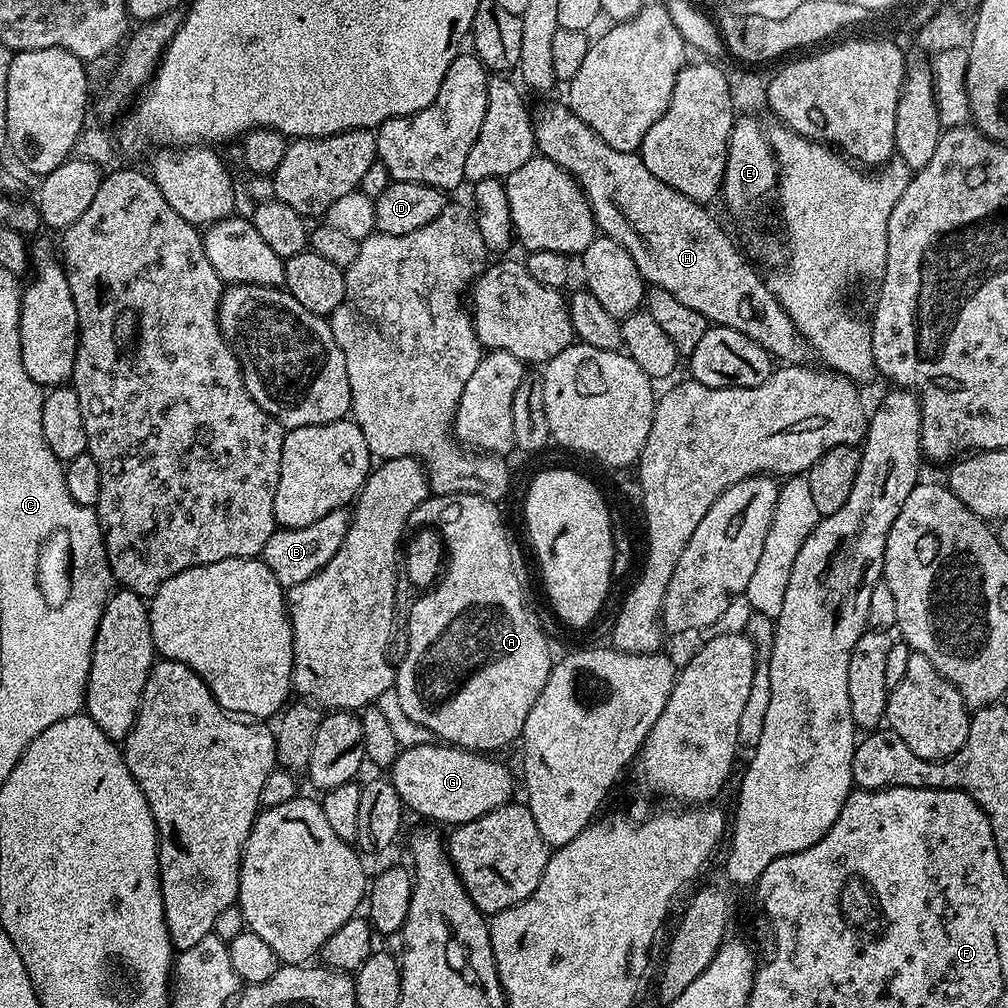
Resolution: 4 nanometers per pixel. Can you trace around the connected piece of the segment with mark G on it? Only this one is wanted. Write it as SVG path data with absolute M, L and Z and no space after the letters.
M429 742L401 750L392 763L390 779L409 813L417 812L428 820L437 820L440 824L448 824L447 826L459 826L474 818L482 818L482 814L500 808L513 799L511 770L502 761L492 759L496 758L443 742Z

